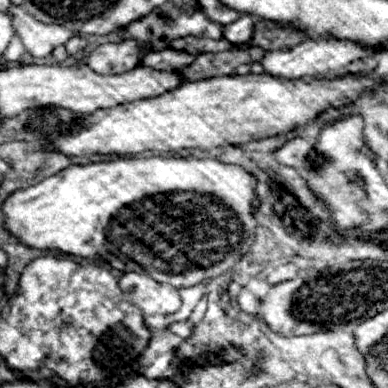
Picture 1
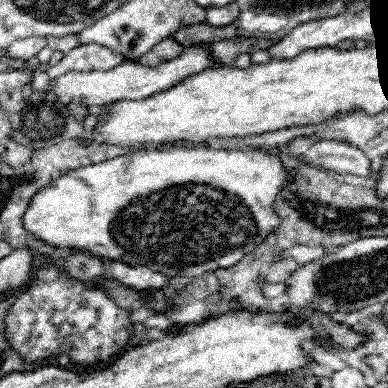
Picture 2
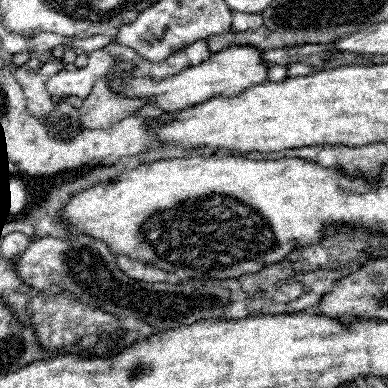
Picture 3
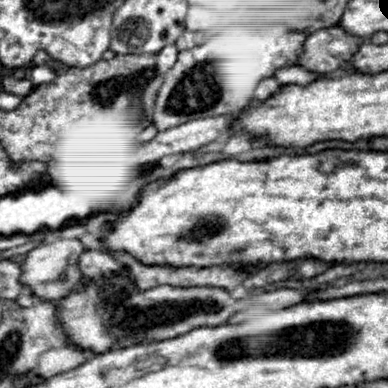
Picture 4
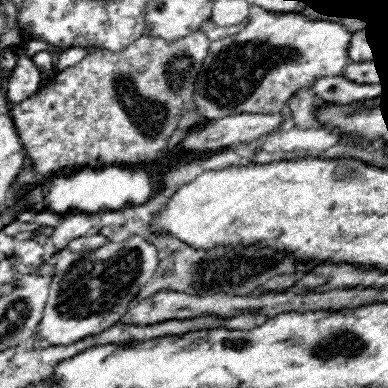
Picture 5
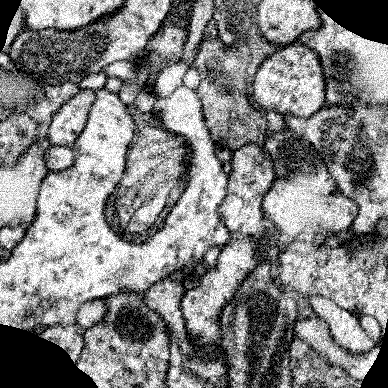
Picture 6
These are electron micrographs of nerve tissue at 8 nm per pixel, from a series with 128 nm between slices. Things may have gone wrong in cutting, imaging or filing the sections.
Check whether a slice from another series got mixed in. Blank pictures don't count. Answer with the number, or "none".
6

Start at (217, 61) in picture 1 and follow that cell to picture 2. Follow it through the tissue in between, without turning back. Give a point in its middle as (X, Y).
(226, 52)

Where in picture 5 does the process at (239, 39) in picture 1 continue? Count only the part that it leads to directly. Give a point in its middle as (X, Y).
(229, 10)

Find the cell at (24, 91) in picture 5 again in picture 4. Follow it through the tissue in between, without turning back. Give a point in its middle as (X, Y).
(5, 101)

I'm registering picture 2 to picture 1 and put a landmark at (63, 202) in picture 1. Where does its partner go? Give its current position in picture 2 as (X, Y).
(61, 200)

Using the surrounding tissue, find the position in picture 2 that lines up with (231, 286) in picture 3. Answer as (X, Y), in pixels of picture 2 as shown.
(220, 276)

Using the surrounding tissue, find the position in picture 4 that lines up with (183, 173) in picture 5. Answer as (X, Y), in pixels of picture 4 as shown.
(169, 180)

